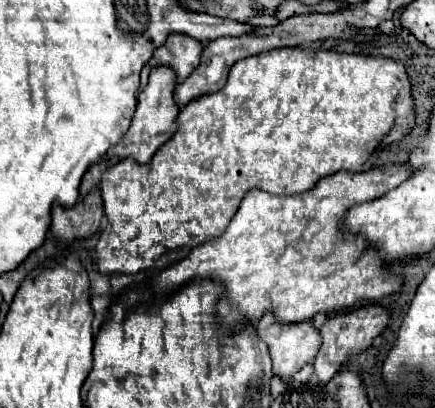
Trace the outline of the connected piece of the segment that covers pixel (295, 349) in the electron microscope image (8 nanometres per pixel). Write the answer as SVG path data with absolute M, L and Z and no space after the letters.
M267 312L255 328L269 346L275 376L283 380L289 380L317 356L321 336L311 320L307 324L279 324L273 312Z

